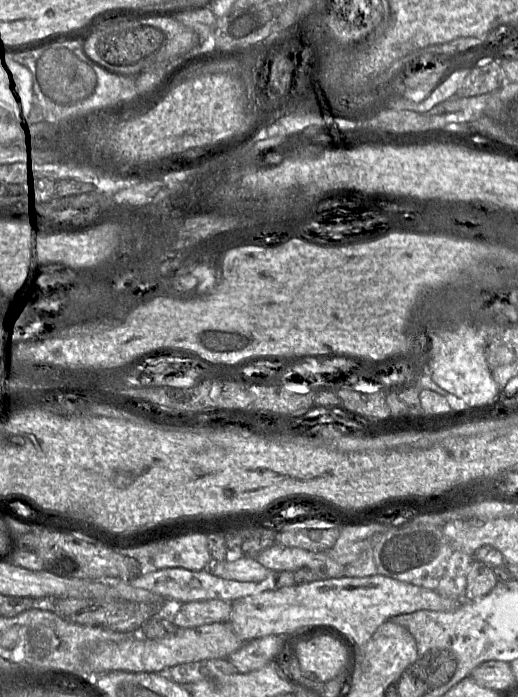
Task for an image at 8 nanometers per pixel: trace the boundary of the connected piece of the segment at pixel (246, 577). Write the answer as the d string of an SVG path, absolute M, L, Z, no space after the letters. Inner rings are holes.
M251 557L224 562L216 562L212 558L204 570L223 579L247 583L262 582L271 571Z

